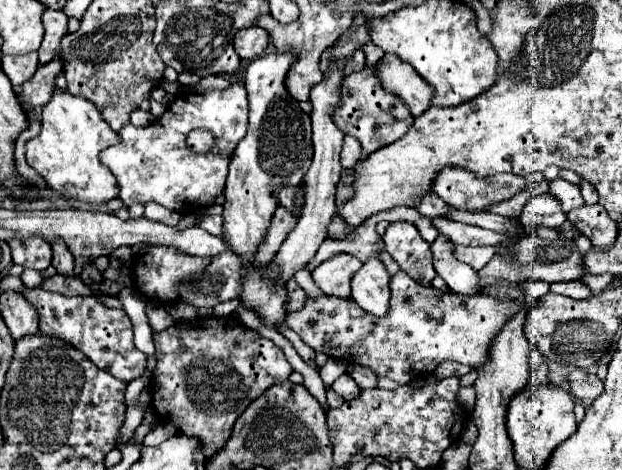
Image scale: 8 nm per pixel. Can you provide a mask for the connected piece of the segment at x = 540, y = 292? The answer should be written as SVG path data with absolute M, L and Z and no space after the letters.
M541 280L525 281L523 283L520 283L520 286L527 295L535 299L547 294L550 287L547 282Z

